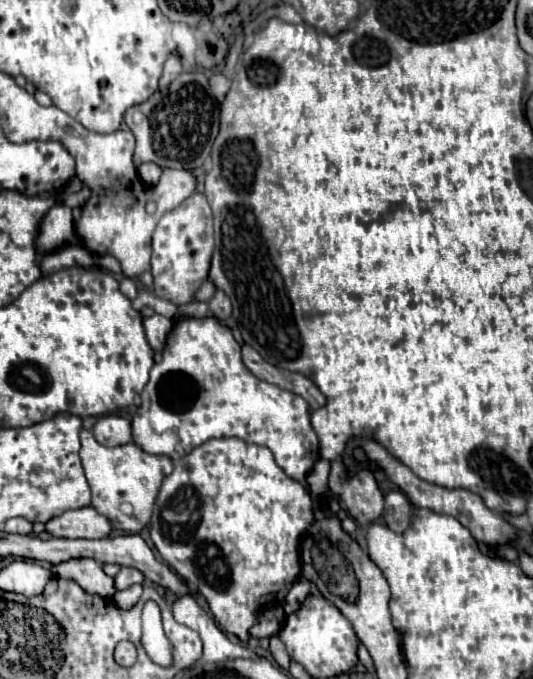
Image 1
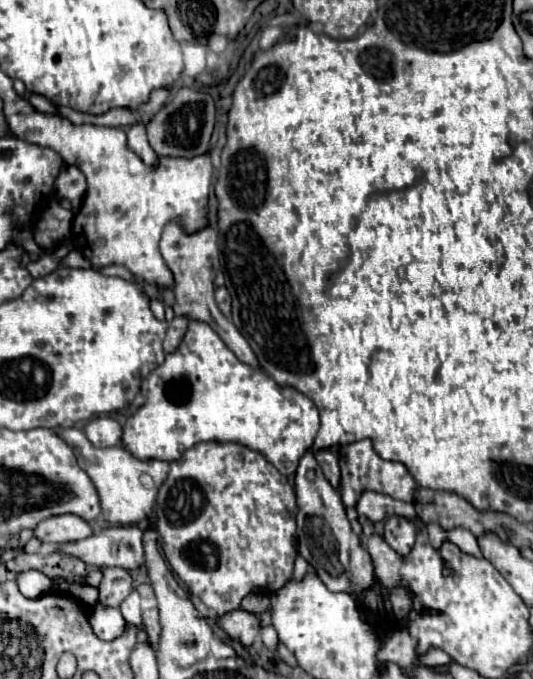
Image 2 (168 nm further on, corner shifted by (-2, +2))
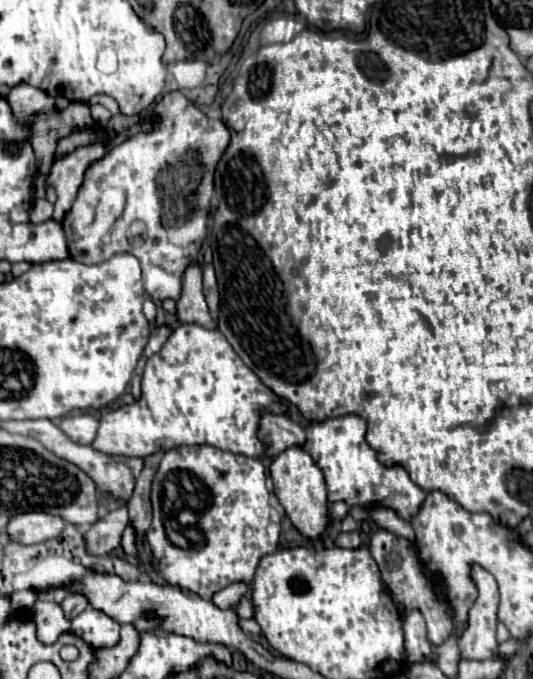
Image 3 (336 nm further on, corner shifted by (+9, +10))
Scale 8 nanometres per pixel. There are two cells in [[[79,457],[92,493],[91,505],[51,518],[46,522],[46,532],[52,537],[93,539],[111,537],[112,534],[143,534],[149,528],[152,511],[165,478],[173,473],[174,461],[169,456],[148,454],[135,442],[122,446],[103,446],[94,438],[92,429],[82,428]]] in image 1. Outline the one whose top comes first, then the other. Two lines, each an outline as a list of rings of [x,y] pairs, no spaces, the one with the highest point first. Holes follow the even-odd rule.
[[[82,428],[79,457],[92,493],[91,505],[113,522],[115,532],[143,534],[149,528],[152,511],[165,478],[173,473],[174,461],[169,456],[148,454],[135,442],[122,446],[103,446],[94,438],[92,429]]]
[[[93,505],[67,510],[45,525],[46,532],[58,538],[100,540],[115,534],[113,522],[97,512]]]

